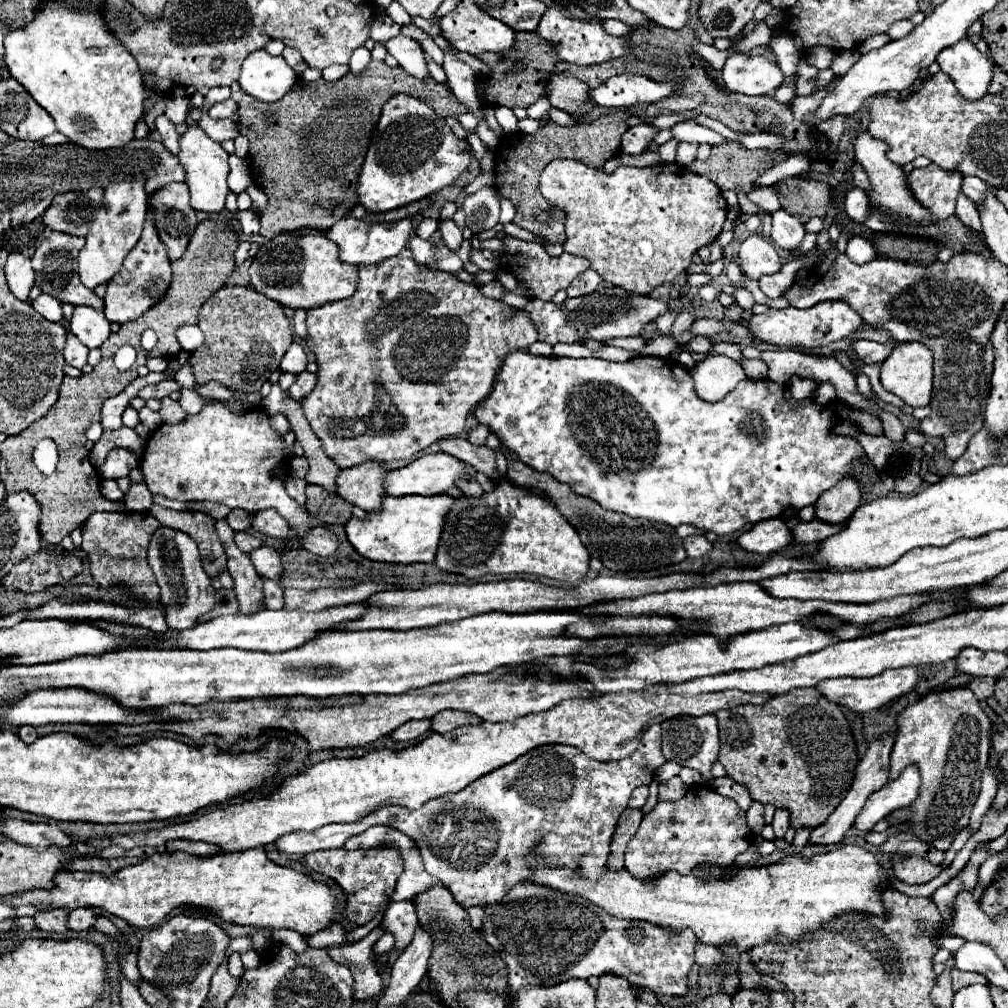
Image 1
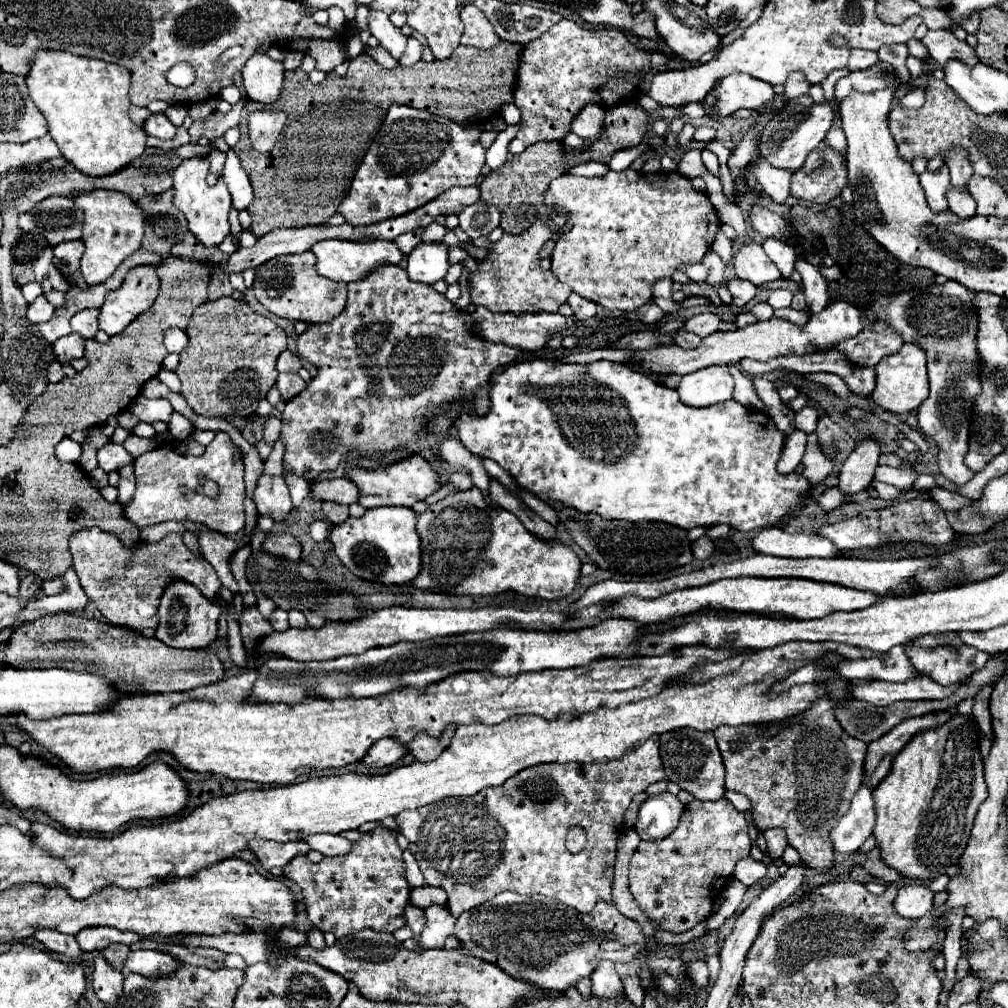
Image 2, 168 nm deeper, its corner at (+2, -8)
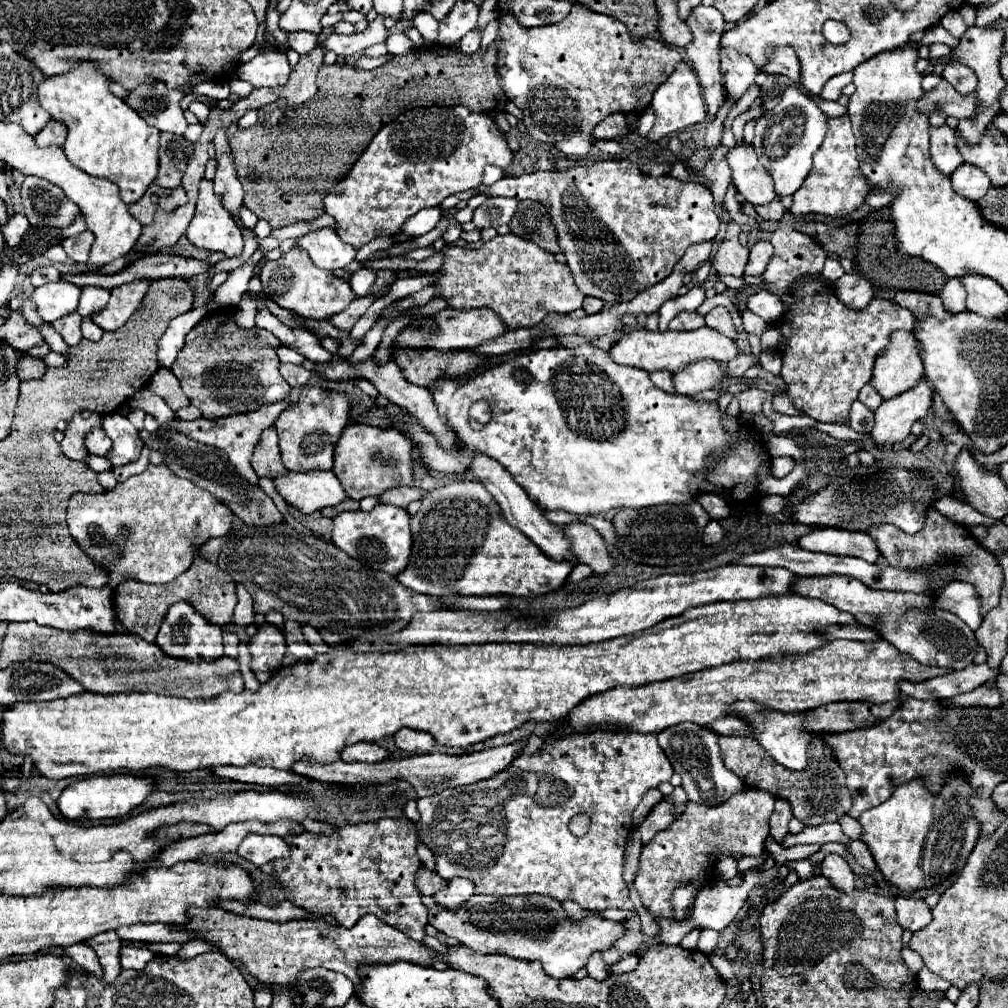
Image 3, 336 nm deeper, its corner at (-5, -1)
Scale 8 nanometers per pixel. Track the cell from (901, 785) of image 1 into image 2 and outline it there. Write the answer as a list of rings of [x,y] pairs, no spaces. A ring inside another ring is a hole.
[[[862,787],[852,799],[846,817],[830,833],[832,849],[844,855],[856,853],[858,847],[868,839],[868,835],[872,835],[874,821],[876,821],[876,813],[874,813],[872,791]]]

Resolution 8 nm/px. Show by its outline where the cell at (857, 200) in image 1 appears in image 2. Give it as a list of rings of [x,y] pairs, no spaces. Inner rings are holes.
[[[832,125],[832,139],[826,139],[826,143],[832,147],[832,149],[836,149],[838,153],[842,153],[842,155],[846,155],[846,137],[844,137],[844,131],[842,131],[842,127],[840,125]]]

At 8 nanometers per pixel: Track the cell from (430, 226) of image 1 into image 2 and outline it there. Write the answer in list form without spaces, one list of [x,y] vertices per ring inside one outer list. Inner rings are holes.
[[[422,229],[408,231],[408,233],[404,233],[404,235],[398,235],[398,237],[394,239],[394,243],[396,243],[396,247],[398,247],[404,255],[408,255],[408,253],[418,245],[420,235],[422,235]]]

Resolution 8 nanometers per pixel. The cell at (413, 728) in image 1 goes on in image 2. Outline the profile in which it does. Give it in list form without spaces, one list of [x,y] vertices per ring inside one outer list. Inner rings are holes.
[[[380,739],[376,741],[368,753],[364,755],[362,763],[366,767],[386,767],[386,765],[392,765],[396,763],[402,755],[406,753],[404,745],[400,745],[398,741],[392,741],[392,739]]]

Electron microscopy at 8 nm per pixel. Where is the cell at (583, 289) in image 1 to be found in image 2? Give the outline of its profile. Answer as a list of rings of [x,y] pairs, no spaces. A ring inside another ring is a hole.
[[[576,293],[570,295],[568,303],[572,305],[574,315],[578,320],[588,320],[597,315],[598,305],[588,299],[582,299],[582,297],[576,295]]]

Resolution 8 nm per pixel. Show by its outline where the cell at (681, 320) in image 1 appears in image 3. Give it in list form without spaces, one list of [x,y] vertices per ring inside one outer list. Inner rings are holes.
[[[723,306],[713,308],[705,316],[705,324],[719,330],[719,332],[723,332],[723,334],[727,334],[727,336],[731,336],[731,338],[735,338],[735,328],[733,328],[733,322],[731,322],[731,316],[729,316],[727,308],[723,308]]]

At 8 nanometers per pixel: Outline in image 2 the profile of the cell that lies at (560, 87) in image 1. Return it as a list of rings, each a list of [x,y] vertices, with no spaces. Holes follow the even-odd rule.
[[[588,105],[588,109],[582,109],[580,117],[572,121],[572,133],[576,133],[582,139],[594,139],[604,127],[604,109],[598,105]]]

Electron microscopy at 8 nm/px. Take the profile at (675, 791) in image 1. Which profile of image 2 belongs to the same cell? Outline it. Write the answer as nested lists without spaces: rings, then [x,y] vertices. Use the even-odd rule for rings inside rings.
[[[668,791],[652,795],[642,803],[634,829],[644,841],[664,839],[676,829],[682,811],[684,805],[678,801],[676,795]]]

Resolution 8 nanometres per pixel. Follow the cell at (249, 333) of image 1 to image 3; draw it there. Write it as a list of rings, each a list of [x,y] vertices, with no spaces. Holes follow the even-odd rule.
[[[223,306],[215,314],[207,314],[189,334],[185,348],[179,352],[171,370],[179,378],[183,392],[207,420],[217,420],[231,414],[247,414],[265,404],[281,402],[291,386],[279,374],[277,348],[281,342],[271,338],[271,344],[261,344],[269,334],[253,328],[241,328],[235,322],[235,306]]]

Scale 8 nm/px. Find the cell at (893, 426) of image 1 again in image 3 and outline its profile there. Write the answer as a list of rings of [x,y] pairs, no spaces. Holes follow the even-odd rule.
[[[941,496],[933,502],[933,506],[943,512],[943,516],[947,516],[949,520],[957,522],[957,524],[963,524],[967,528],[975,526],[975,524],[983,524],[983,526],[991,526],[993,524],[993,518],[987,518],[983,514],[979,514],[975,508],[971,508],[967,502],[961,502],[953,496]]]

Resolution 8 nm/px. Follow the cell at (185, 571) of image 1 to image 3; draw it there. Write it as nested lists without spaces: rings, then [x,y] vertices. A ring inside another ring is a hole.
[[[177,602],[175,606],[169,608],[167,616],[161,622],[161,628],[159,628],[155,642],[159,642],[161,650],[167,656],[185,658],[185,660],[191,660],[191,662],[199,662],[199,660],[211,662],[211,660],[223,656],[221,628],[211,624],[211,622],[205,622],[205,618],[189,602]]]

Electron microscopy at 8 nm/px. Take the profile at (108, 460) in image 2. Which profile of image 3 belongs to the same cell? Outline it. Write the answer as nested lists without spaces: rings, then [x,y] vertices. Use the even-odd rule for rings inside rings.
[[[97,424],[95,428],[91,428],[91,432],[87,434],[85,444],[87,444],[89,452],[91,452],[91,454],[95,454],[95,456],[107,456],[107,454],[109,454],[109,450],[111,450],[111,446],[113,446],[111,438],[109,438],[109,436],[105,436],[105,432],[103,432],[103,426],[101,426],[101,424]]]

